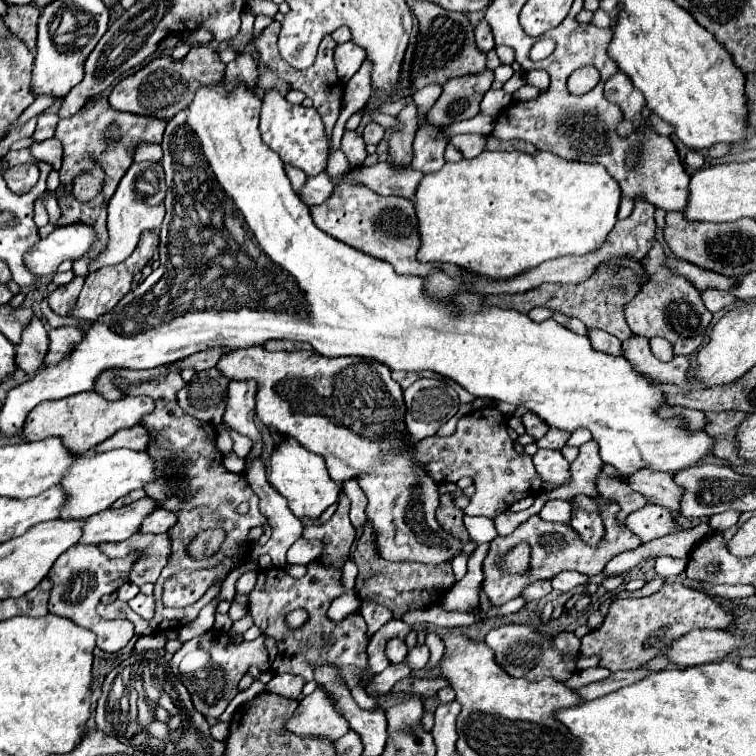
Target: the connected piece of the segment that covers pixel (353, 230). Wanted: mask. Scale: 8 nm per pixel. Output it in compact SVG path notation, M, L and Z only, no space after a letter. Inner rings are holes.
M343 183L343 187L335 187L331 197L311 207L313 223L325 231L327 235L355 247L371 257L387 261L395 267L397 273L403 275L419 275L427 277L433 265L419 263L419 233L417 233L417 215L415 205L403 197L381 197L367 187L351 187L351 183Z

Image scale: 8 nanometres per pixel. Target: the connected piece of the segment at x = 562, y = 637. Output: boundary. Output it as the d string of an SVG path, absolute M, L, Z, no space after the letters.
M559 633L555 637L555 647L565 651L565 653L575 653L579 649L579 639L573 635L573 633Z

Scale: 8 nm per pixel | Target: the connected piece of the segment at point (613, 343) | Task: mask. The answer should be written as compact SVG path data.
M589 331L589 339L593 349L601 351L601 353L609 353L609 355L623 355L621 351L621 341L615 339L613 335L607 335L603 331Z

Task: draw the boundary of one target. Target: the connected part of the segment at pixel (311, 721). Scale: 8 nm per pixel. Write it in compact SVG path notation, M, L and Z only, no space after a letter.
M321 687L299 701L299 707L291 719L287 719L285 729L295 735L317 739L339 739L349 731L345 719L335 711L331 697Z

